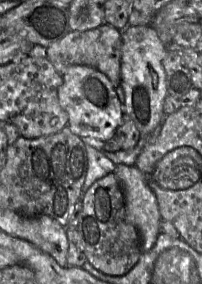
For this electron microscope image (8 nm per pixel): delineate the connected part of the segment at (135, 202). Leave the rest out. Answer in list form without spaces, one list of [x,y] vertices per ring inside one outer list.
[[[117,165],[114,174],[124,194],[127,219],[138,232],[142,251],[147,252],[160,234],[162,217],[156,196],[134,165]]]

